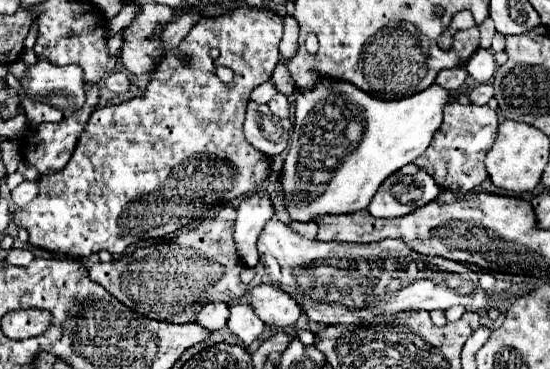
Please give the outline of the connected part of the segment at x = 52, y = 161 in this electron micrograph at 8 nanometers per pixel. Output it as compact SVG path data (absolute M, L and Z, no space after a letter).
M87 83L85 87L87 87L85 89L87 101L83 105L83 111L75 113L71 119L65 119L61 123L47 123L39 127L39 131L29 131L23 137L23 143L35 143L41 147L37 149L37 155L35 155L35 159L39 157L39 161L45 159L45 165L39 165L39 161L35 165L41 175L49 175L63 169L71 159L77 147L77 139L83 133L83 127L99 101L99 87L91 83Z

